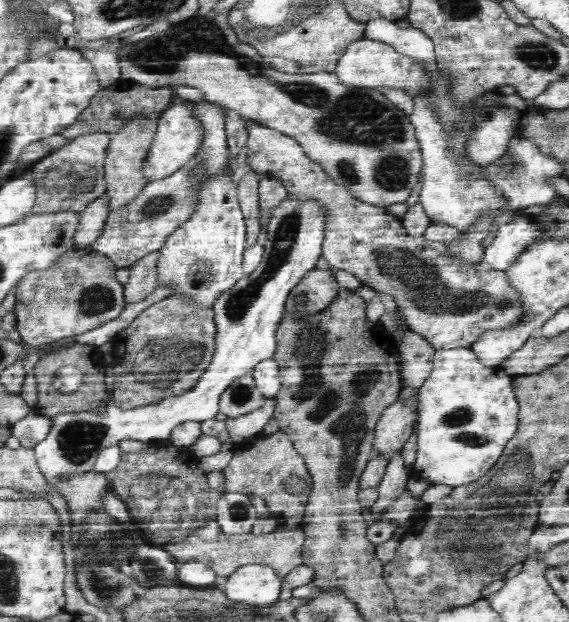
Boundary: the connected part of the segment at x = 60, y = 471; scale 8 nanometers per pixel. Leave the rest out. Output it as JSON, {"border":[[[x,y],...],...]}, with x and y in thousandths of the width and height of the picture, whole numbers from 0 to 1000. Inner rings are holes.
{"border":[[[503,314],[499,323],[478,333],[478,344],[457,426],[422,447],[408,465],[387,473],[371,494],[378,500],[378,568],[366,596],[351,601],[350,614],[322,633],[267,653],[220,659],[193,643],[181,662],[105,664],[90,672],[83,701],[58,719],[67,751],[84,780],[165,756],[174,727],[209,715],[214,706],[258,712],[295,707],[302,691],[318,680],[378,670],[385,662],[387,635],[401,619],[425,603],[443,601],[464,577],[480,577],[487,561],[483,532],[499,510],[503,482],[513,463],[554,429],[566,410],[576,344],[561,322],[513,314]]]}

